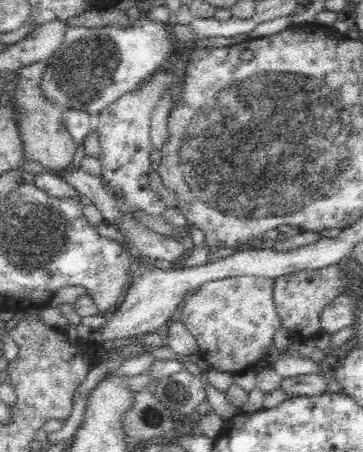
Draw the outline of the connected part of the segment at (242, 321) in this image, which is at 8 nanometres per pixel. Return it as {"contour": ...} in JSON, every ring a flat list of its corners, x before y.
{"contour":[[258,276,225,277,200,285,182,301,176,315,196,338,199,349,196,359,203,366,238,375,244,370,254,369,259,359,266,360,264,351,270,345,274,345,273,335,281,328,281,321,273,300,274,280,275,278]]}

